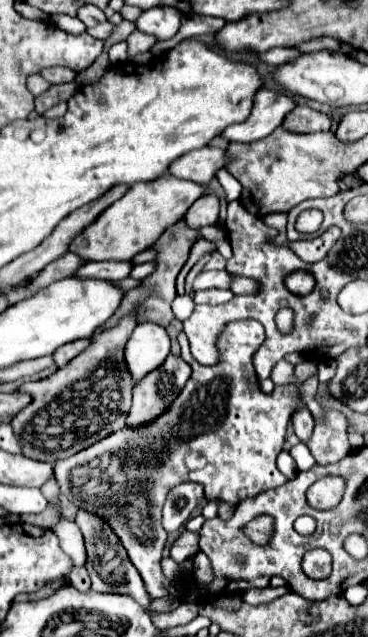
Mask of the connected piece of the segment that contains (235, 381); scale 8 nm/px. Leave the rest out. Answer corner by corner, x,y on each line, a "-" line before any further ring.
245,319
233,321
223,327
217,339
219,361
215,365
201,365
193,359
189,351
187,337
179,333
181,357
191,365
193,373
177,399
149,423
139,427
125,425
123,429
107,435
105,439
93,443
91,447
67,457
65,461
55,463
55,479
61,485
61,493
79,509
99,515
111,531
119,537
125,547
131,563
141,573
145,587
153,599
165,597
169,589
169,581
161,573
159,561
161,551
167,541
167,531
161,523
163,503
173,485
183,481
197,481
205,487
207,501
221,499
225,503
237,505
247,495
263,493
271,487
279,487
287,481
287,477
277,469
276,458
285,443
285,431
291,421
291,415
301,409
305,403
297,395
295,385
277,385
273,393
265,395
259,389
259,379
253,369
253,355
257,347
263,343
265,331
259,321

